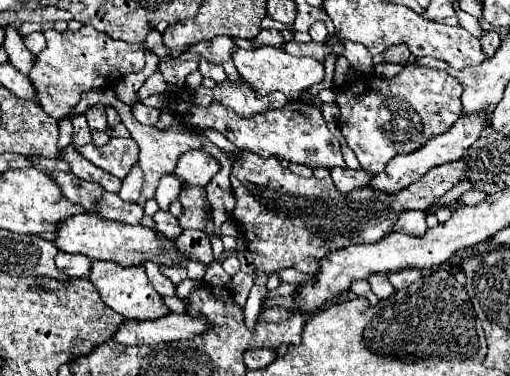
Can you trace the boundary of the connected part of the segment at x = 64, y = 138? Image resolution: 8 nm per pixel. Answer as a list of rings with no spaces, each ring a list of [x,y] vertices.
[[[61,118],[59,126],[61,126],[61,134],[59,134],[59,156],[61,156],[61,150],[63,150],[63,148],[71,142],[71,138],[73,138],[73,126],[71,126],[71,120],[67,120],[67,118]]]

